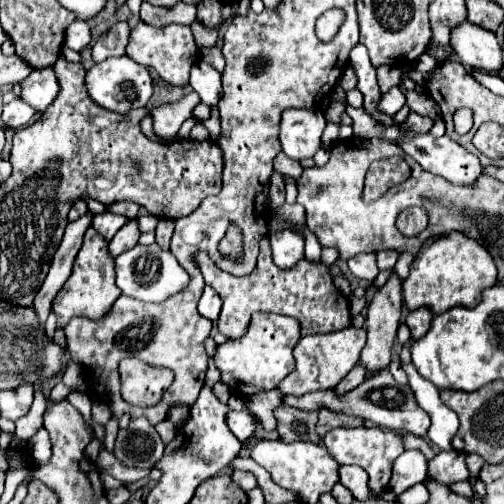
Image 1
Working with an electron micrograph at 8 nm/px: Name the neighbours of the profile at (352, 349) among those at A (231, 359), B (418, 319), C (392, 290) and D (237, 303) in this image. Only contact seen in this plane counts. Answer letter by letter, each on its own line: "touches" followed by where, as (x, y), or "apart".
A: touches (295, 362)
B: apart
C: touches (364, 345)
D: touches (327, 332)

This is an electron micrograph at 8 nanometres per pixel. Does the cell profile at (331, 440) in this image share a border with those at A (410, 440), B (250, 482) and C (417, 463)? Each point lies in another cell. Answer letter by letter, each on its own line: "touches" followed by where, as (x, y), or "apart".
A: touches (401, 439)
B: apart
C: touches (392, 467)

